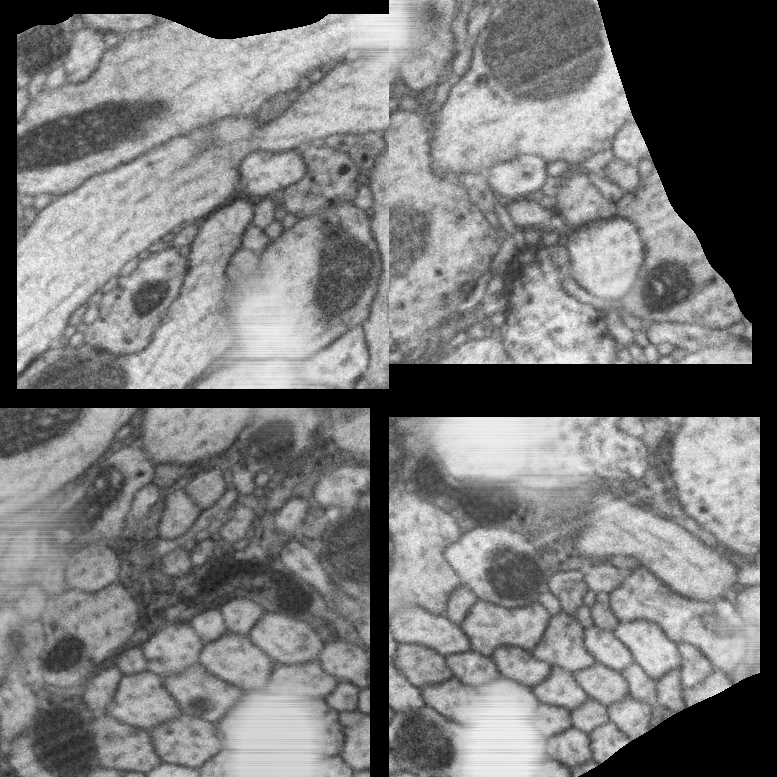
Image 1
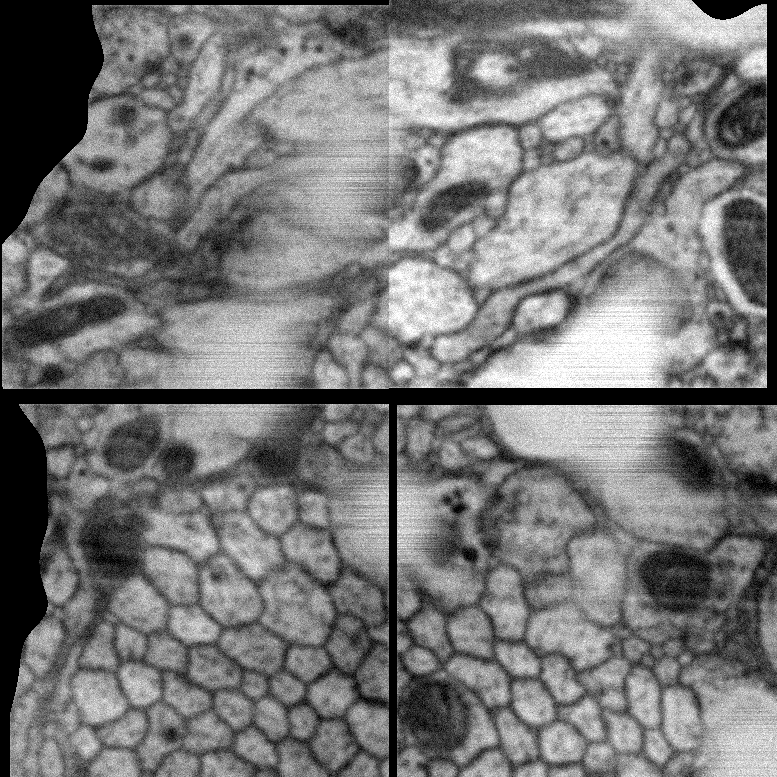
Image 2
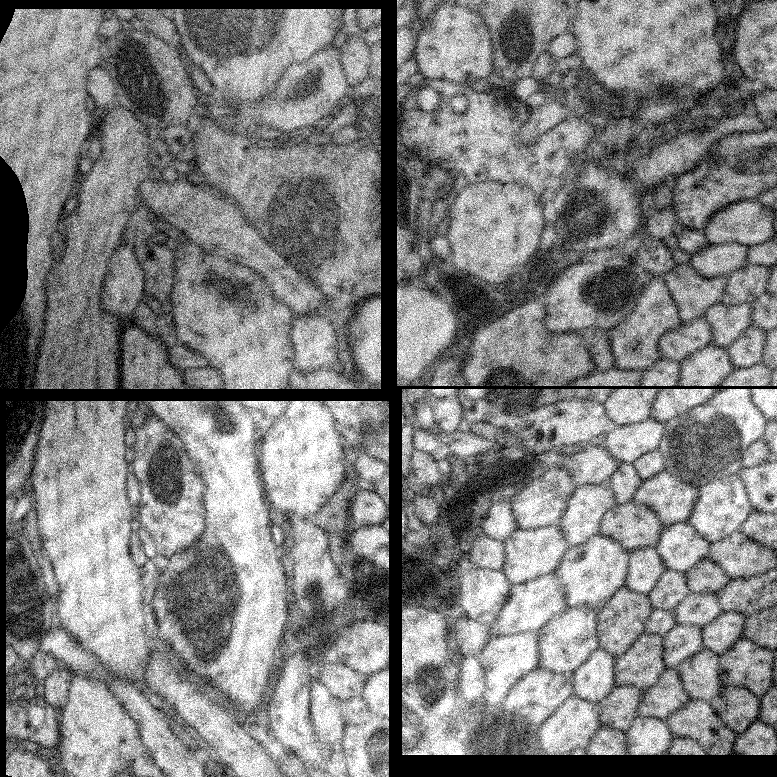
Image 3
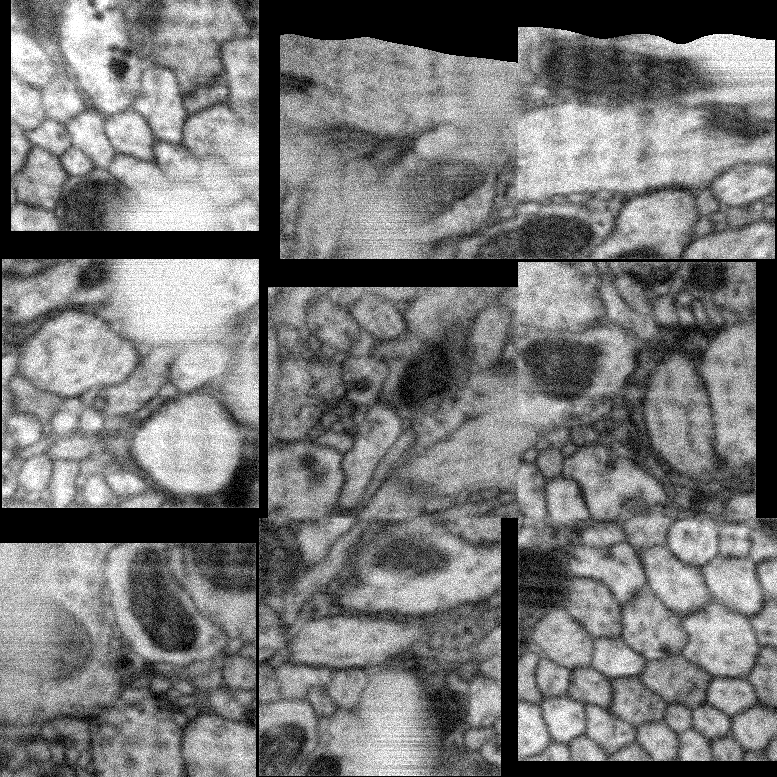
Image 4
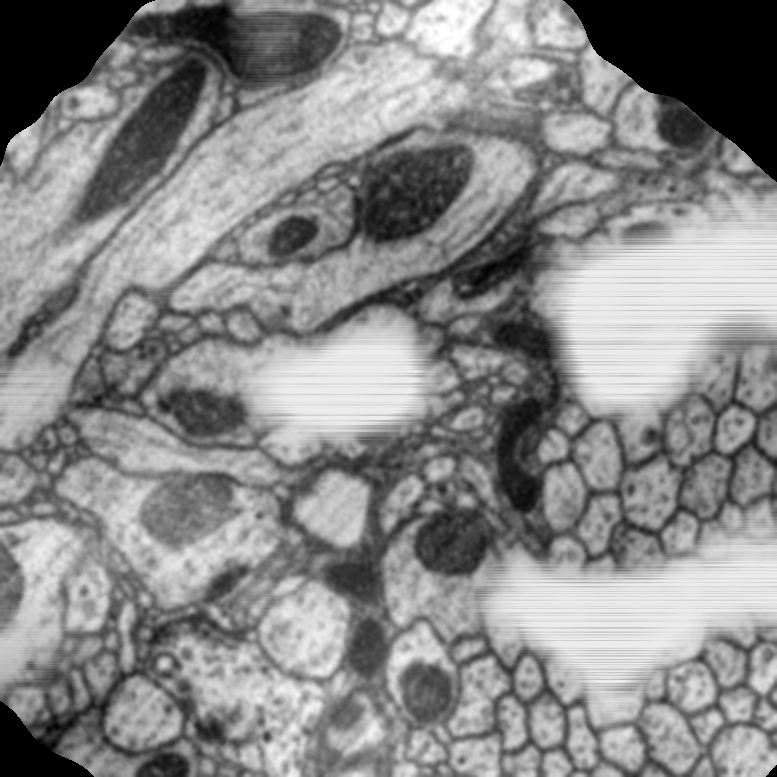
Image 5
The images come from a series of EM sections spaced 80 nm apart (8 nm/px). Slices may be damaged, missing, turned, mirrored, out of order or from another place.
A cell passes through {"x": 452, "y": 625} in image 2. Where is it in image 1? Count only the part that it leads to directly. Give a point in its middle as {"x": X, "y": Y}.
{"x": 424, "y": 667}

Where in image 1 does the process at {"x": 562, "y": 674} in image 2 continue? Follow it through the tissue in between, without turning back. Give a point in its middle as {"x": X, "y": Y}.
{"x": 520, "y": 664}

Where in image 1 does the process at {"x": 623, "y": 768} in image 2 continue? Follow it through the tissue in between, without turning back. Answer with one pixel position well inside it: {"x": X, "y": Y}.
{"x": 633, "y": 714}

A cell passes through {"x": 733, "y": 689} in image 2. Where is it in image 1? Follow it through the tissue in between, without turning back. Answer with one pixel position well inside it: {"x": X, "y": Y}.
{"x": 716, "y": 627}

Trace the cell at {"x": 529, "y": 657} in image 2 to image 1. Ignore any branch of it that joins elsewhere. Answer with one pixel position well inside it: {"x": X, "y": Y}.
{"x": 476, "y": 669}

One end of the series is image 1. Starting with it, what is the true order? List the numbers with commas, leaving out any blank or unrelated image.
1, 5, 3, 4, 2

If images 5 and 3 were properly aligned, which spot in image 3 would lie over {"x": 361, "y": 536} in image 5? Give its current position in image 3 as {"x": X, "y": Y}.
{"x": 448, "y": 335}

